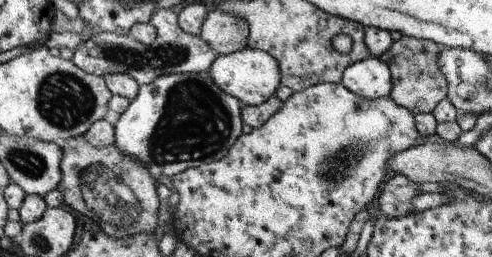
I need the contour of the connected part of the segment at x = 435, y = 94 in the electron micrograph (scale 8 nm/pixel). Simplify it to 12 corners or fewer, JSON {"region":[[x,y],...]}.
{"region":[[401,36],[379,55],[389,96],[412,115],[447,97],[440,45]]}

